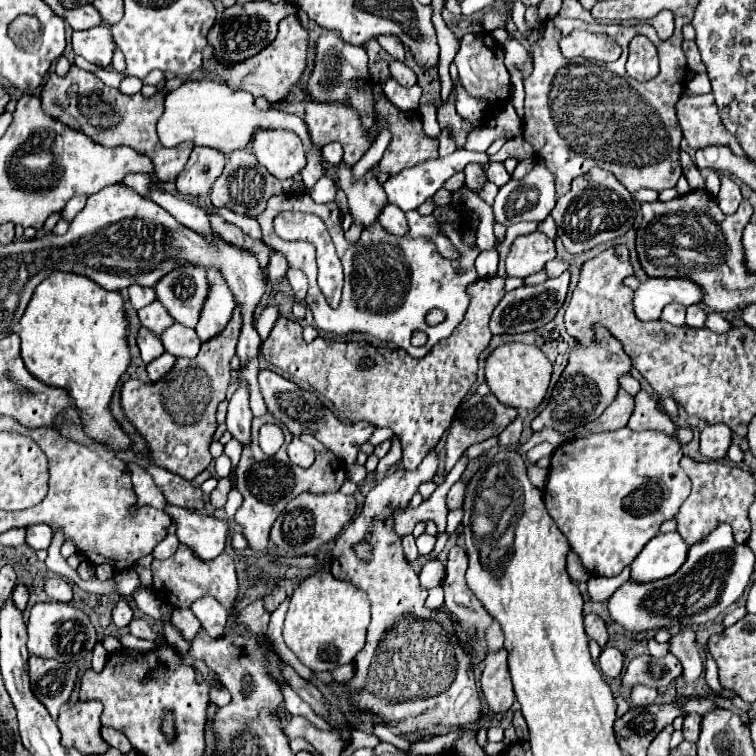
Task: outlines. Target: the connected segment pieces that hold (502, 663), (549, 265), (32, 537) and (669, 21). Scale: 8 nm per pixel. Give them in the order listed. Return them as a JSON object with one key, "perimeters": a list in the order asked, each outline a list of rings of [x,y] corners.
{"perimeters":[[[[502,648],[486,654],[480,684],[486,702],[494,712],[506,712],[514,704],[516,698],[512,694],[512,680],[508,674],[508,650]]],[[[557,258],[548,261],[544,267],[548,276],[551,278],[558,277],[561,273],[569,269],[569,264],[565,261],[559,260]]],[[[32,524],[26,528],[26,544],[34,550],[48,548],[52,540],[52,530],[46,524]]],[[[662,10],[658,16],[648,20],[648,24],[654,26],[654,30],[658,32],[660,38],[670,38],[672,30],[674,30],[674,16],[668,10]]]]}

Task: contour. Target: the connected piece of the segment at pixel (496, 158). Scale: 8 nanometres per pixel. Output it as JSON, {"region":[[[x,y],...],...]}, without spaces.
{"region":[[[522,136],[506,142],[498,154],[489,157],[489,162],[484,165],[484,169],[492,162],[504,162],[506,158],[516,158],[516,160],[524,160],[524,158],[534,158],[534,150],[532,150],[532,144],[524,142]]]}

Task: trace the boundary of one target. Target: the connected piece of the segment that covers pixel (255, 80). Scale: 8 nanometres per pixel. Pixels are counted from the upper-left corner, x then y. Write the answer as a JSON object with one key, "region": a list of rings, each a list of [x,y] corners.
{"region":[[[288,16],[280,22],[276,40],[254,58],[228,68],[218,64],[216,58],[210,56],[208,60],[204,60],[204,70],[218,74],[232,90],[246,90],[252,96],[274,96],[280,100],[280,96],[286,96],[286,92],[298,82],[306,66],[306,52],[308,52],[308,32],[302,28],[298,16]]]}

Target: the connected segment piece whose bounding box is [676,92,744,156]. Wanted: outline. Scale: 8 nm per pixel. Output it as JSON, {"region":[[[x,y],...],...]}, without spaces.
{"region":[[[712,92],[702,94],[702,96],[684,94],[676,102],[676,116],[690,148],[722,144],[722,146],[728,146],[736,156],[744,156],[744,150],[736,142],[736,136],[732,136],[724,128],[718,116],[718,106],[712,98]]]}

